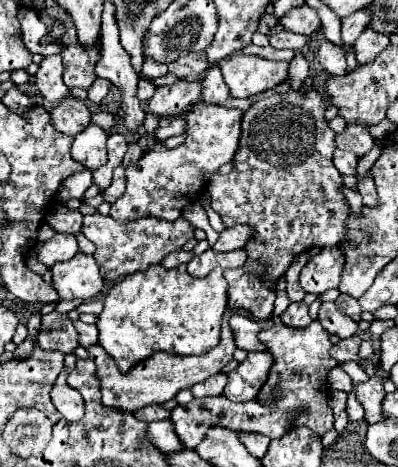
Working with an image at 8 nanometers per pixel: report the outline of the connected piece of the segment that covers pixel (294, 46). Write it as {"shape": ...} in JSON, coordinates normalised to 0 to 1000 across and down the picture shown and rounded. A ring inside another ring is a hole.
{"shape":[[[704,66],[693,75],[678,79],[678,96],[693,105],[734,105],[734,109],[754,109],[769,96],[769,79],[764,75],[744,75],[729,66]]]}

